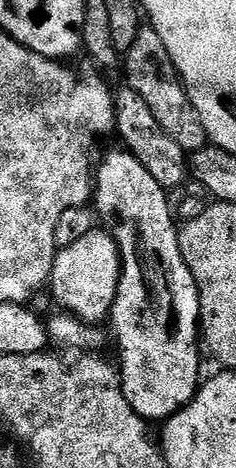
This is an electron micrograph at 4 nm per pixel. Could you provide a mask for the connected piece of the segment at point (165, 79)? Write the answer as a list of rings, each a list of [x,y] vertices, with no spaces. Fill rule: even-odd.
[[[142,28],[138,31],[131,50],[124,55],[124,61],[125,85],[132,87],[148,103],[148,109],[152,111],[152,116],[156,116],[160,128],[164,128],[164,132],[168,132],[168,136],[172,136],[172,140],[176,140],[176,144],[180,144],[180,148],[185,150],[187,155],[207,146],[204,124],[188,96],[186,87],[179,79],[178,70],[168,48],[164,48],[164,40],[160,40],[160,36],[153,28]]]

